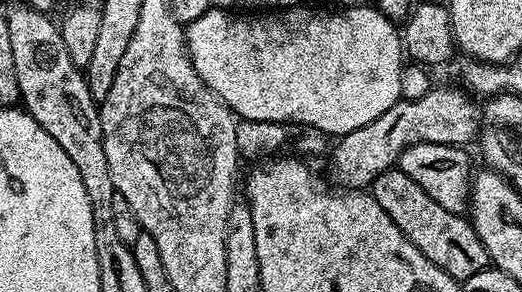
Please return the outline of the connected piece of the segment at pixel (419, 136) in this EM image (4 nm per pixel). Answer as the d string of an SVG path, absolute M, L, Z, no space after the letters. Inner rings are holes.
M436 85L426 92L425 96L417 100L402 99L389 108L389 112L381 112L377 120L369 120L365 128L357 128L353 132L342 135L339 142L334 143L330 151L331 166L335 169L335 178L343 188L367 188L371 182L386 170L392 169L398 163L399 154L405 152L413 144L428 142L429 144L445 144L446 146L458 146L467 148L478 139L481 129L481 106L475 103L476 99L470 93L462 94L459 90L450 90L447 86Z

